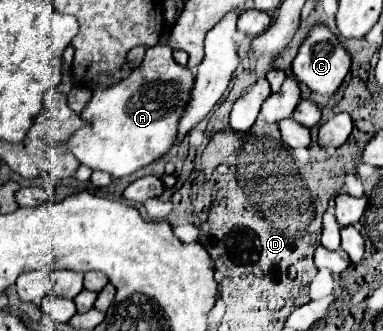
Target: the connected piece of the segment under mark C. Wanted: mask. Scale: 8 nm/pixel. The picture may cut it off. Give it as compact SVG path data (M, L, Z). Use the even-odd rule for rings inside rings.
M317 24L311 28L311 32L307 34L307 38L301 42L299 54L293 60L293 72L295 78L303 84L307 84L313 92L323 94L323 96L331 96L337 92L337 88L341 86L343 78L347 76L351 68L351 56L349 52L343 48L343 44L337 40L337 36L333 36L329 32L327 26Z

